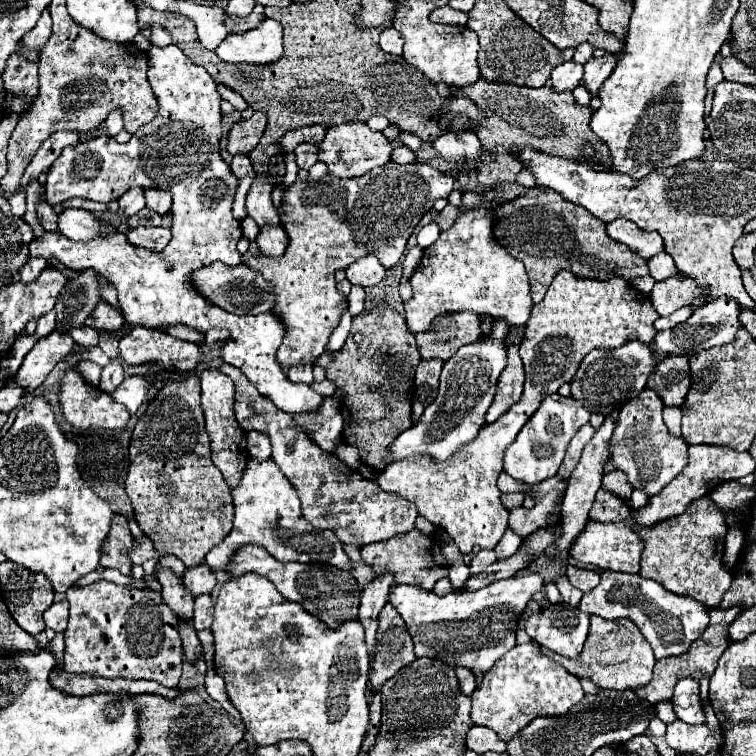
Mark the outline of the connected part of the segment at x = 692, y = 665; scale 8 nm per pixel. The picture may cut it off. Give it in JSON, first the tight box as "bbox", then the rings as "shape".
{"bbox":[637,605,745,705],"shape":[[[743,605],[729,607],[729,609],[723,609],[723,607],[707,609],[707,613],[709,613],[709,625],[705,627],[703,635],[701,635],[697,641],[693,641],[693,645],[689,647],[687,653],[683,653],[683,655],[679,655],[679,657],[669,657],[669,659],[657,661],[657,663],[655,663],[655,669],[653,669],[653,679],[651,679],[651,683],[649,683],[645,689],[639,689],[637,695],[639,695],[639,697],[645,695],[645,699],[647,699],[649,703],[657,705],[657,703],[661,703],[661,701],[669,701],[669,699],[671,699],[673,687],[677,685],[679,679],[691,677],[691,679],[695,679],[695,681],[701,681],[703,677],[709,677],[709,675],[715,671],[721,653],[723,653],[723,651],[727,649],[727,645],[729,645],[729,633],[727,633],[729,623],[735,621],[735,617],[737,617],[743,609],[745,609]]]}

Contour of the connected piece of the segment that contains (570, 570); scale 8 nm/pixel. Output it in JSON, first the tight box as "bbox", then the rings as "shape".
{"bbox":[566,564,599,593],"shape":[[[568,564],[566,569],[566,575],[571,583],[575,585],[577,589],[581,589],[583,593],[589,591],[591,587],[599,585],[599,573],[597,571],[589,571],[589,569],[579,569]]]}

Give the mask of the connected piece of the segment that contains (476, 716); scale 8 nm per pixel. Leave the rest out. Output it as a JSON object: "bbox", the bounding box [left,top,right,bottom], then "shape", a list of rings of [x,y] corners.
{"bbox":[471,641,585,741],"shape":[[[529,641],[507,651],[507,655],[503,655],[503,659],[499,659],[495,667],[479,681],[479,687],[471,695],[471,719],[475,725],[489,727],[499,735],[499,739],[507,741],[531,719],[563,715],[583,697],[585,693],[581,689],[579,677],[567,673],[561,665],[545,657],[539,645]]]}

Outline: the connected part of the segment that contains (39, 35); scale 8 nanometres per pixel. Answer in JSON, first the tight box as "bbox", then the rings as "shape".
{"bbox":[21,9,51,51],"shape":[[[45,9],[45,11],[41,13],[41,17],[39,17],[35,29],[31,29],[21,41],[23,41],[25,47],[29,47],[29,49],[33,49],[33,51],[41,51],[43,45],[47,43],[49,35],[51,35],[51,15],[49,15],[49,11]]]}

